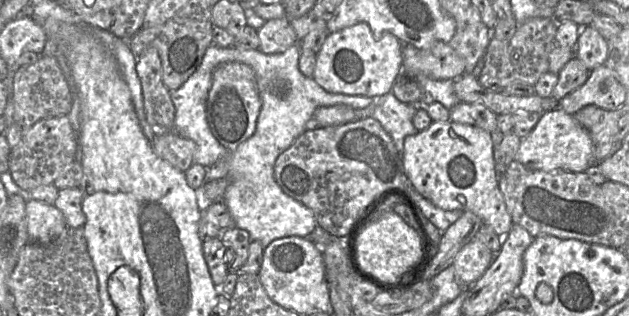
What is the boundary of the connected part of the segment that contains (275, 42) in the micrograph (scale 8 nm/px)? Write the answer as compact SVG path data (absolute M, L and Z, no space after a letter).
M288 17L265 21L258 30L258 36L259 50L264 54L283 53L298 43L298 38Z

